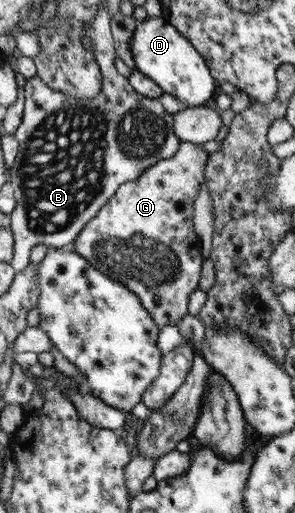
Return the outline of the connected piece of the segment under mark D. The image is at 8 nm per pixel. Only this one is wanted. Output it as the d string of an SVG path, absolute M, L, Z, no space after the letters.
M148 16L137 22L136 29L130 40L135 66L146 77L154 80L164 91L174 95L187 107L205 105L210 98L218 93L219 83L211 76L201 53L163 17Z

